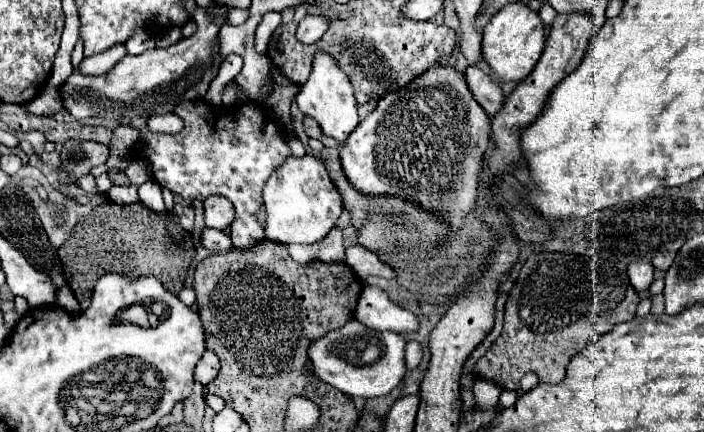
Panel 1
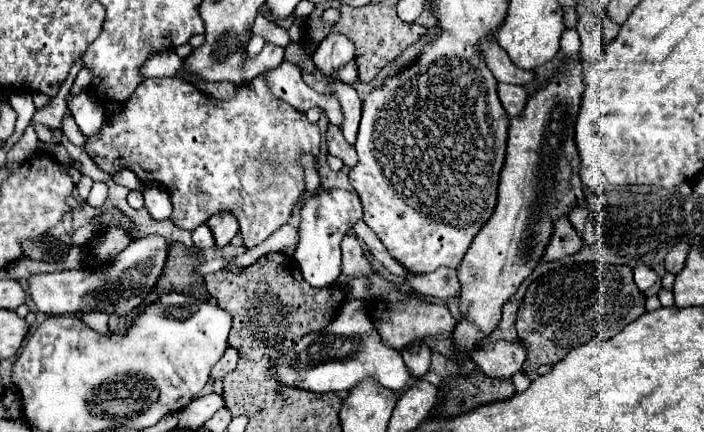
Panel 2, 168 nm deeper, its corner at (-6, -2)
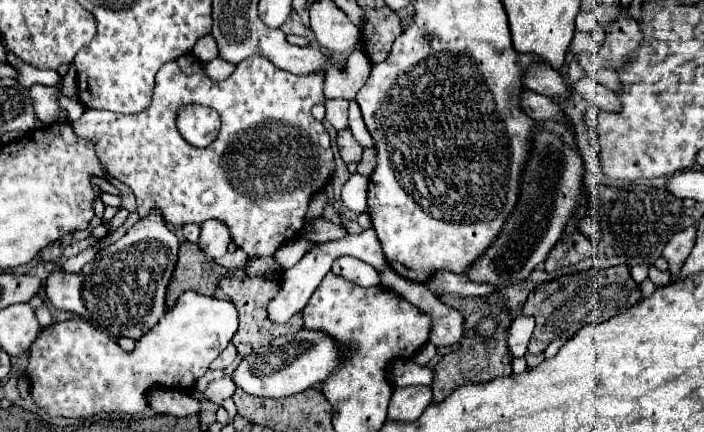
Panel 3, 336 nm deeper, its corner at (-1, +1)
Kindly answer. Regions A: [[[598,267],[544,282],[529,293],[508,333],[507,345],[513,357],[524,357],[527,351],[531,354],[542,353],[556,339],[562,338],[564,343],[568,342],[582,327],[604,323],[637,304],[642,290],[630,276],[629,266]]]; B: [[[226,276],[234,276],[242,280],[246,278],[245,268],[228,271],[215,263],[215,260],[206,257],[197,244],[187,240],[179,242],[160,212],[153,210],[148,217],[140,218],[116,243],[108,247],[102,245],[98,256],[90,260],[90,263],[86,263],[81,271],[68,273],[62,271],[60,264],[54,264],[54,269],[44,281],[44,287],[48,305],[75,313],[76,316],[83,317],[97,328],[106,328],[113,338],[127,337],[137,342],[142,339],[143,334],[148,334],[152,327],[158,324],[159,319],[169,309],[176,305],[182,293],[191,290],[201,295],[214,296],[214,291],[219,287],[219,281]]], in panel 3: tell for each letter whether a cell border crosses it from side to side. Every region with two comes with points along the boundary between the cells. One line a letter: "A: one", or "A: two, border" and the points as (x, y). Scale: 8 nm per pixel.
A: two, border (520, 313), (528, 314), (534, 319), (534, 328), (527, 342), (527, 350)
B: two, border (181, 242), (178, 248), (175, 267), (165, 293), (165, 304), (168, 310)

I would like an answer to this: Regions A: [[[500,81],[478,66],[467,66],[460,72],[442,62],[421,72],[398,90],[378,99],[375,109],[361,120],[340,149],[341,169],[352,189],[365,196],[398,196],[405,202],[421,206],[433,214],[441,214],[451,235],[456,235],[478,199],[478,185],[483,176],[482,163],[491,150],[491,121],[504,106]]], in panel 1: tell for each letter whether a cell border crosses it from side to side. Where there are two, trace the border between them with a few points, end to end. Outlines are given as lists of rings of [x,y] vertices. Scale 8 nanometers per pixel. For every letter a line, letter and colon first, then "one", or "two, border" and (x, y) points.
A: two, border (464, 72), (463, 75), (468, 88), (476, 102), (491, 117)

